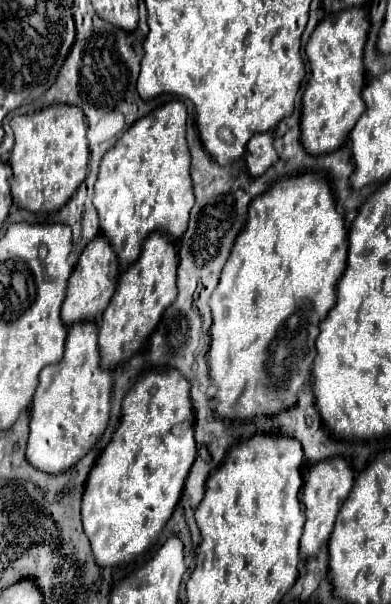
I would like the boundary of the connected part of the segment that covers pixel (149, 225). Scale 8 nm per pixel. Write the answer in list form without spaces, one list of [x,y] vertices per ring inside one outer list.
[[[170,100],[162,108],[136,120],[122,138],[102,156],[98,180],[94,184],[94,206],[100,218],[100,230],[114,246],[120,262],[136,262],[144,238],[150,232],[164,232],[178,240],[188,226],[188,216],[194,206],[192,178],[190,178],[190,152],[186,146],[186,106],[182,100]]]

